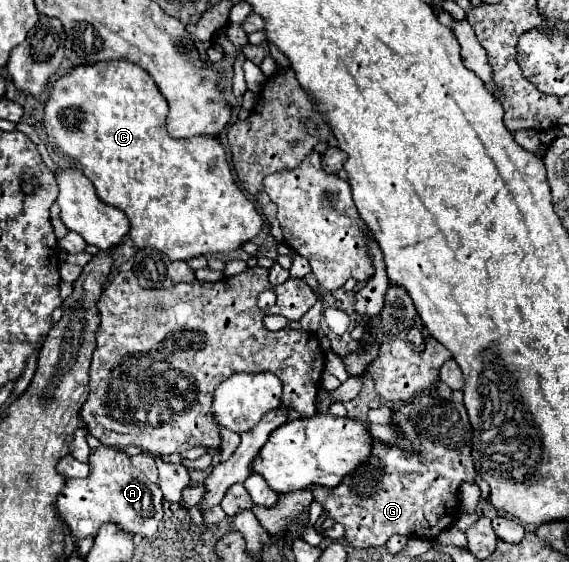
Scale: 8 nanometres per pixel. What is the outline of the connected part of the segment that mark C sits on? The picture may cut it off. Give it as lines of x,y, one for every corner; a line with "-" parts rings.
104,61
80,65
52,85
50,99
46,101
44,129
48,141
58,145
72,159
74,167
92,181
96,195
126,213
136,247
156,247
172,261
234,253
260,233
264,221
256,205
234,183
222,143
208,135
174,139
166,131
166,115
168,103
144,69
130,61

